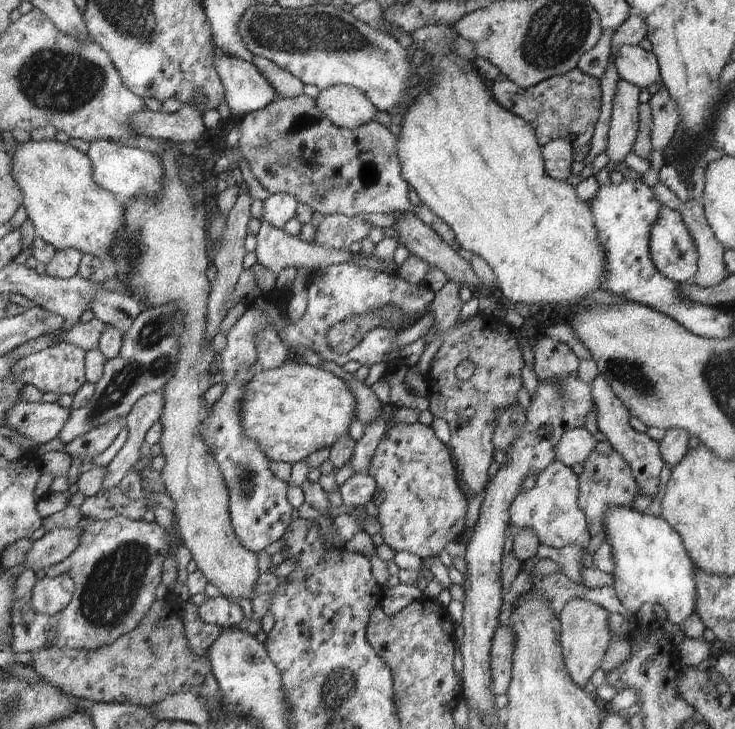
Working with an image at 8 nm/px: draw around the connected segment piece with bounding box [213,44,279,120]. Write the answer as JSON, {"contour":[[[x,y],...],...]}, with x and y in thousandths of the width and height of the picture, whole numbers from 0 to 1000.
{"contour":[[[293,60],[290,86],[303,112],[305,134],[318,163],[359,148],[367,139],[380,134],[343,86],[303,73]]]}

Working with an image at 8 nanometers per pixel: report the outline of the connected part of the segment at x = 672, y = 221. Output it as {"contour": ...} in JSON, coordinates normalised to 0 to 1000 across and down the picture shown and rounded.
{"contour":[[[906,283],[898,284],[893,305],[884,314],[883,344],[893,368],[922,391],[936,387],[947,376],[951,351],[924,289]]]}

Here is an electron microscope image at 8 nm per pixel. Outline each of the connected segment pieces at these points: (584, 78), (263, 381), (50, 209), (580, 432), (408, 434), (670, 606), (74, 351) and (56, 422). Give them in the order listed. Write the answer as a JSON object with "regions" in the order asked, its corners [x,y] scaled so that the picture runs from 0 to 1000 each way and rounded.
{"regions":[[[[784,92],[714,122],[680,100],[672,108],[668,128],[680,145],[724,171],[736,202],[754,191],[770,191],[777,198],[780,219],[800,221],[804,192],[818,150],[818,115],[812,107],[795,102]]],[[[389,495],[371,506],[352,503],[339,527],[333,527],[333,545],[328,546],[328,594],[336,602],[350,605],[354,617],[367,632],[399,638],[431,617],[449,615],[457,601],[473,594],[483,560],[484,547],[463,517],[435,502]]],[[[41,191],[30,198],[24,196],[14,214],[15,240],[31,263],[30,289],[48,313],[50,324],[73,337],[78,344],[99,340],[112,344],[113,348],[131,351],[132,343],[139,343],[147,351],[154,332],[158,331],[156,321],[167,311],[170,285],[162,272],[128,250],[120,213],[98,202],[95,196],[84,196],[78,191]]],[[[796,586],[771,590],[755,615],[756,628],[777,643],[782,636],[792,636],[814,606]]],[[[566,578],[551,583],[539,580],[525,587],[520,604],[509,617],[499,649],[512,663],[512,678],[505,687],[513,697],[510,709],[517,716],[516,731],[539,759],[556,757],[573,767],[596,763],[610,743],[620,742],[626,735],[639,680],[626,661],[611,613],[593,601],[585,583]]],[[[834,694],[823,702],[823,743],[830,748],[835,782],[834,808],[842,824],[857,842],[864,842],[876,826],[901,830],[907,840],[907,850],[928,859],[928,855],[946,840],[946,790],[944,771],[933,757],[925,734],[898,708],[868,702],[861,695]]],[[[79,469],[50,484],[24,492],[15,505],[15,512],[23,516],[31,528],[44,527],[57,540],[98,540],[118,523],[114,510],[116,480],[99,472]]],[[[24,550],[7,565],[7,584],[54,612],[80,598],[94,561],[75,553]]]]}

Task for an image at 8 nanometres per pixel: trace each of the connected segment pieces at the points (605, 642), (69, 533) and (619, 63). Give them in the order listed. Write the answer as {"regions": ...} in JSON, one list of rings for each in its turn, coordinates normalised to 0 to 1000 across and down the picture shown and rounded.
{"regions":[[[[784,819],[766,831],[759,846],[763,853],[761,879],[770,916],[776,930],[788,942],[793,942],[816,916],[818,905],[834,875],[827,859],[829,840],[797,819]]],[[[110,720],[99,726],[73,726],[46,742],[44,753],[34,760],[31,775],[44,785],[54,779],[71,779],[106,749],[110,737]]],[[[846,62],[834,71],[834,86],[846,110],[871,121],[899,114],[893,75],[865,62]]]]}

